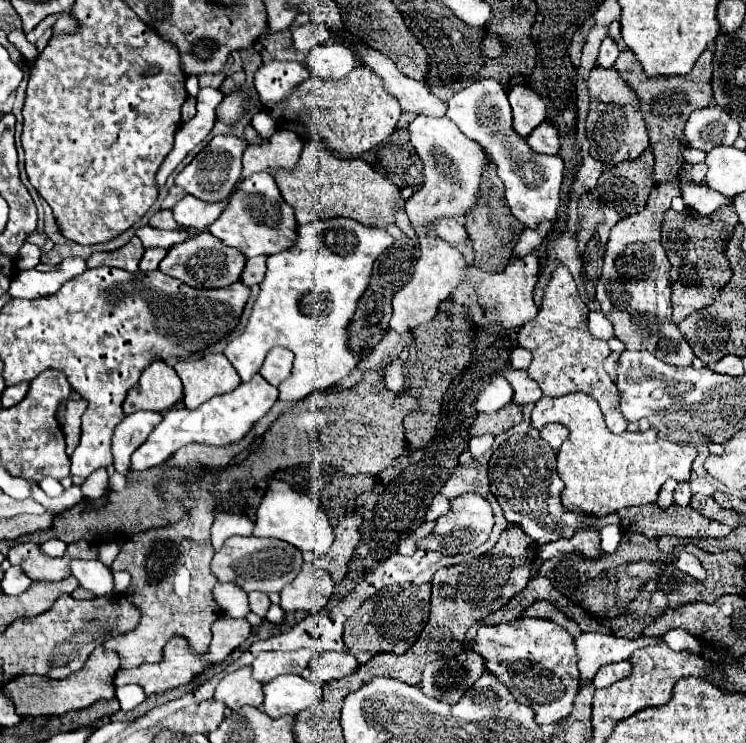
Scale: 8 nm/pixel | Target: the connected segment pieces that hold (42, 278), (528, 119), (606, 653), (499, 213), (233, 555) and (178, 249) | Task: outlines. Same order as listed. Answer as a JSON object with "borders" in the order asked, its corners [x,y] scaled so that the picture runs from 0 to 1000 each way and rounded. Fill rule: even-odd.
{"borders":[[[[84,347],[71,363],[50,366],[50,363],[31,363],[15,380],[11,394],[17,401],[63,401],[71,398],[90,377],[111,369],[117,363],[111,347]]],[[[709,116],[688,118],[682,124],[682,140],[688,148],[688,172],[698,186],[706,186],[733,156],[731,137]]],[[[779,853],[771,859],[771,872],[773,872],[773,896],[779,904],[779,923],[792,921],[798,904],[808,894],[819,891],[832,891],[840,888],[851,875],[881,867],[881,859],[854,859],[854,861],[840,861],[840,859],[827,859],[822,853]]],[[[653,210],[653,221],[647,226],[647,242],[645,242],[645,256],[639,258],[639,275],[634,277],[631,285],[623,288],[623,307],[626,315],[634,326],[637,336],[637,358],[650,363],[650,366],[672,366],[685,345],[688,345],[688,331],[696,323],[701,312],[701,301],[693,299],[693,293],[685,288],[682,277],[677,275],[677,261],[674,261],[674,245],[666,237],[666,223],[661,215]]],[[[310,721],[294,743],[288,743],[283,754],[283,770],[291,778],[291,783],[315,783],[323,794],[331,799],[345,797],[377,797],[403,767],[406,762],[406,743],[393,738],[390,732],[382,732],[377,727],[366,724],[326,724],[326,721]]],[[[272,312],[256,323],[235,328],[229,336],[224,336],[224,345],[213,355],[213,363],[218,369],[227,369],[259,388],[272,388],[272,385],[275,388],[302,388],[323,374],[326,361],[328,361],[326,342],[315,334],[302,331],[283,312]]]]}

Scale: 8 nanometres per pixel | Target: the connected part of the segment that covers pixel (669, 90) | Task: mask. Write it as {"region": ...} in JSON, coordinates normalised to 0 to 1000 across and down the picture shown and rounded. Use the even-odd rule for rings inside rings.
{"region":[[[945,67],[937,78],[934,86],[929,89],[929,97],[924,97],[924,102],[891,102],[891,105],[865,105],[859,97],[859,89],[854,86],[854,78],[849,75],[849,70],[832,70],[827,83],[824,83],[824,94],[832,102],[832,108],[838,108],[854,127],[857,135],[857,145],[870,178],[870,188],[873,188],[873,199],[875,199],[875,210],[878,210],[878,223],[875,223],[875,242],[881,248],[889,245],[908,245],[910,242],[910,226],[916,223],[916,205],[924,197],[921,186],[916,180],[918,164],[924,159],[924,153],[934,145],[945,145],[953,140],[953,81],[956,81],[956,70]]]}

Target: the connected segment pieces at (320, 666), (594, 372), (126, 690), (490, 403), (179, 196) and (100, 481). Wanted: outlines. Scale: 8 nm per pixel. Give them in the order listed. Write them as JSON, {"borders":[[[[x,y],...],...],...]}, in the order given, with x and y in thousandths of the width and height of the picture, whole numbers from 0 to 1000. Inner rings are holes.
{"borders":[[[[436,878],[430,883],[422,883],[414,891],[414,899],[420,899],[420,904],[425,907],[425,913],[430,913],[433,918],[441,918],[444,913],[454,915],[460,910],[468,910],[479,902],[479,888],[471,878],[454,880],[454,878]]],[[[749,355],[739,366],[739,377],[728,390],[728,409],[723,415],[720,428],[698,439],[693,460],[698,468],[714,476],[714,487],[706,495],[706,503],[723,517],[731,533],[757,533],[765,528],[790,530],[803,541],[811,573],[822,584],[830,584],[840,579],[840,568],[832,563],[832,555],[827,555],[830,552],[827,520],[808,498],[808,485],[819,476],[819,471],[814,460],[792,452],[787,441],[790,436],[787,425],[790,425],[790,415],[776,401],[773,382],[765,366],[760,363],[757,355]]],[[[173,921],[173,923],[160,923],[154,937],[157,937],[157,942],[162,945],[162,956],[165,956],[165,958],[178,956],[181,950],[186,950],[186,948],[194,942],[194,931],[192,931],[189,926],[184,926],[181,921]]],[[[666,506],[658,511],[658,517],[639,533],[637,538],[637,552],[639,555],[666,555],[669,549],[674,549],[677,544],[682,544],[688,536],[688,522],[685,517],[674,509]]],[[[232,250],[229,256],[227,256],[227,261],[224,261],[224,266],[218,269],[218,275],[216,275],[216,280],[218,283],[229,283],[240,269],[245,269],[248,266],[248,256],[245,253],[240,253],[240,250]]],[[[141,630],[125,635],[125,641],[117,641],[109,651],[109,659],[111,659],[111,668],[114,670],[135,670],[141,662],[143,662],[143,646],[146,646],[146,638]]]]}

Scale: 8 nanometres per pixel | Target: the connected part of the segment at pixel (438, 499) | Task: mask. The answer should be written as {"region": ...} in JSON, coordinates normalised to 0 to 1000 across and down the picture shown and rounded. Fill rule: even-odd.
{"region":[[[586,665],[578,676],[578,681],[572,684],[572,692],[570,692],[570,700],[578,703],[578,700],[586,700],[588,694],[594,694],[597,689],[602,689],[602,670],[597,670],[594,665]]]}

